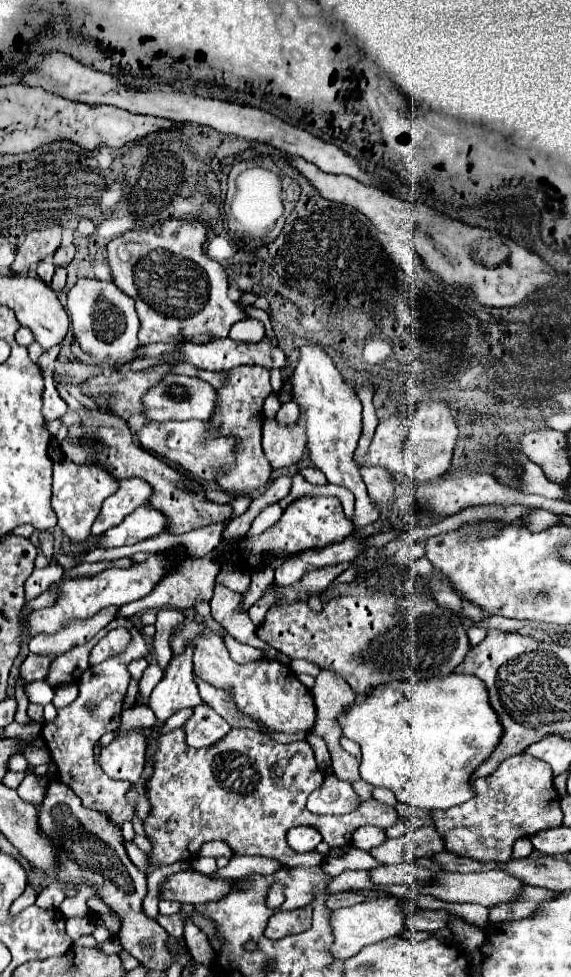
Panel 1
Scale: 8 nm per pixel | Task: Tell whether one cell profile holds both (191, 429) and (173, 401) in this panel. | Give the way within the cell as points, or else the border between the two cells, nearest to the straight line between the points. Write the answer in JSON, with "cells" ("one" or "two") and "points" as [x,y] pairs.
{"cells":"two","points":[[147,421],[165,422],[170,420],[186,421],[193,419],[207,421]]}

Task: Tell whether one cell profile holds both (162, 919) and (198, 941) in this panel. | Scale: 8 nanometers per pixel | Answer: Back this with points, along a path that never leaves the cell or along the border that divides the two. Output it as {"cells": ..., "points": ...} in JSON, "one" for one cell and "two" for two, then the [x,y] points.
{"cells":"two","points":[[181,913],[184,913],[184,916],[186,916],[187,918],[183,931],[183,944]]}

